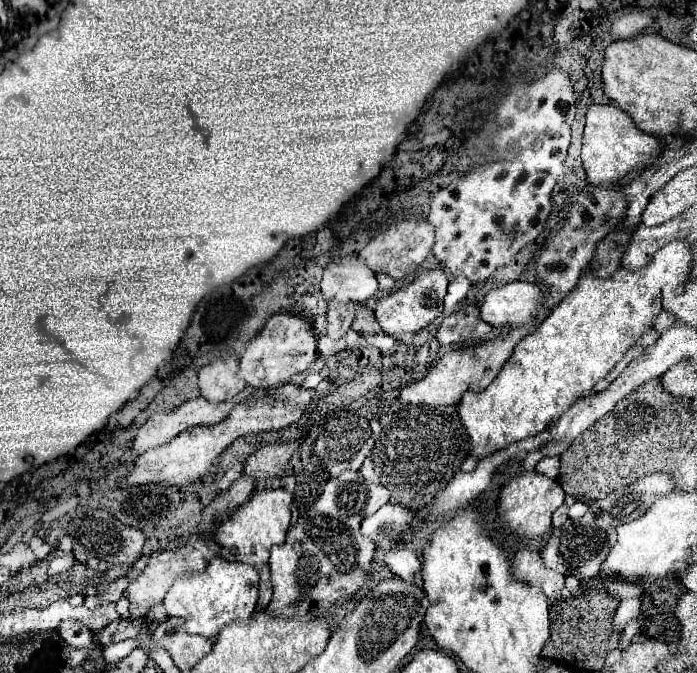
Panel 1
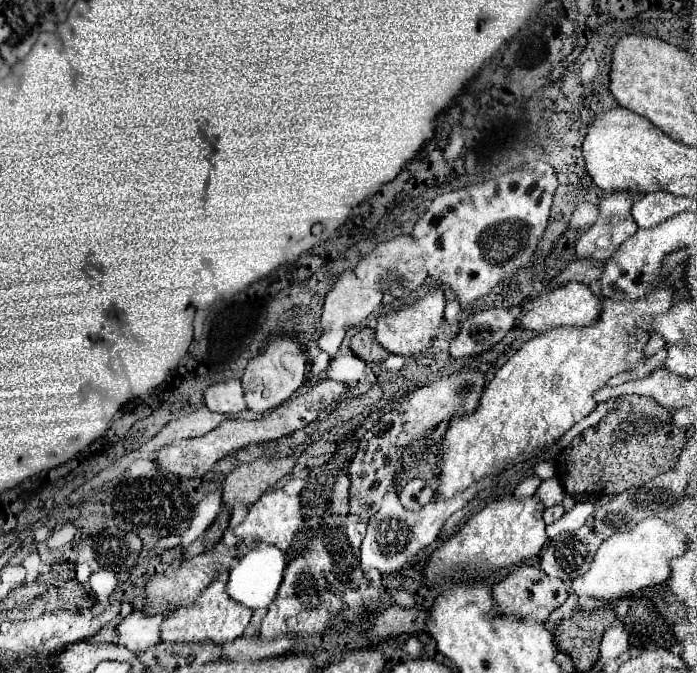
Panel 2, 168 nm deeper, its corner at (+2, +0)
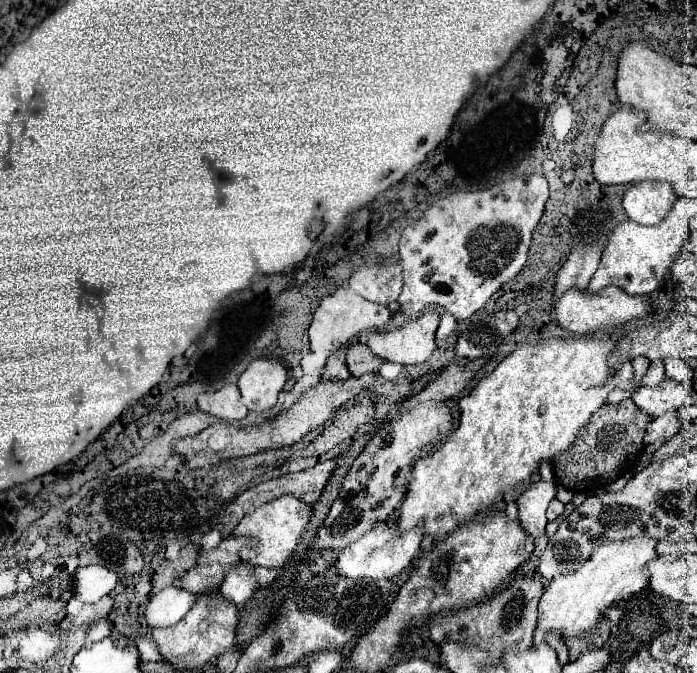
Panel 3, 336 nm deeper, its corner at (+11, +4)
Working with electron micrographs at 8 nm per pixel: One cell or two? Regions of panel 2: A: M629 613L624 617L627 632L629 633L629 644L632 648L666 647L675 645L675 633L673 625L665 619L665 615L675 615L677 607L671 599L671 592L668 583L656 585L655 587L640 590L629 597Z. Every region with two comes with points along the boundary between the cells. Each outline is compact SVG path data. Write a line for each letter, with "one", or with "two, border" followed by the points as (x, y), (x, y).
A: one

